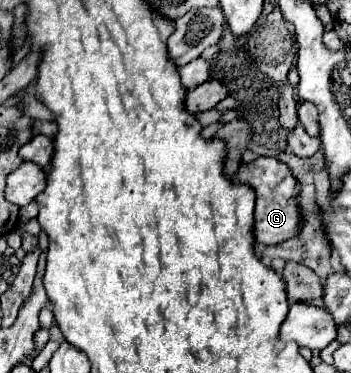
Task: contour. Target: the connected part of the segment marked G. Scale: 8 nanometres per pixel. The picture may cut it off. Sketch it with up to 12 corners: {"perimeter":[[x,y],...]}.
{"perimeter":[[277,158],[241,164],[255,188],[255,240],[299,230],[301,184]]}

